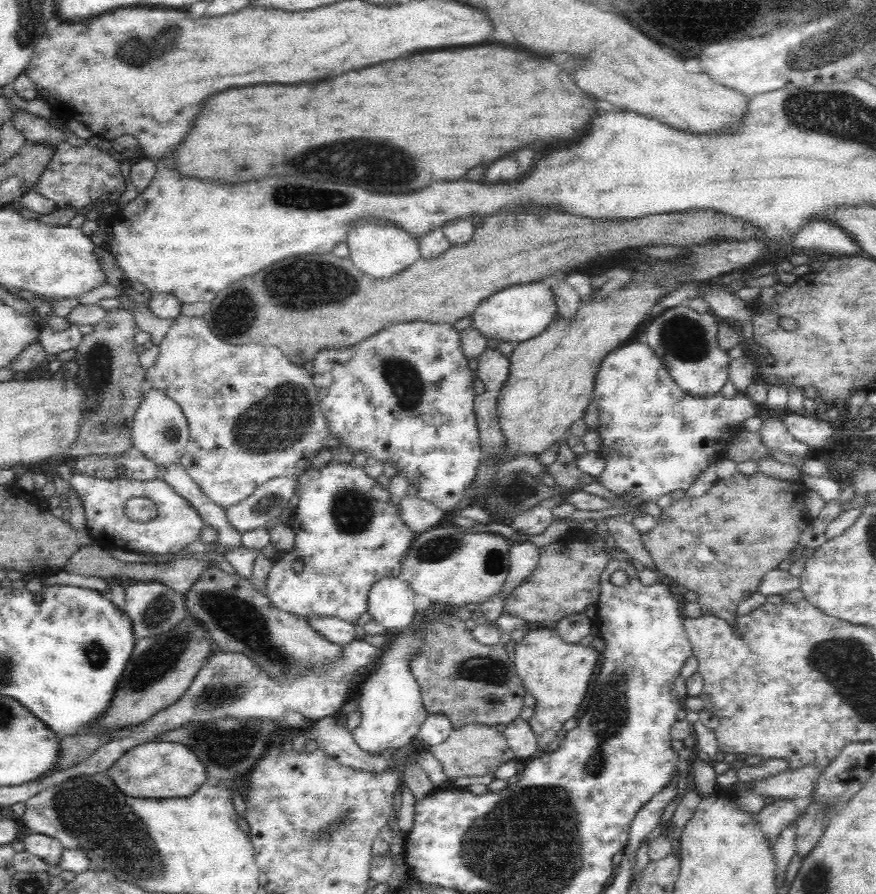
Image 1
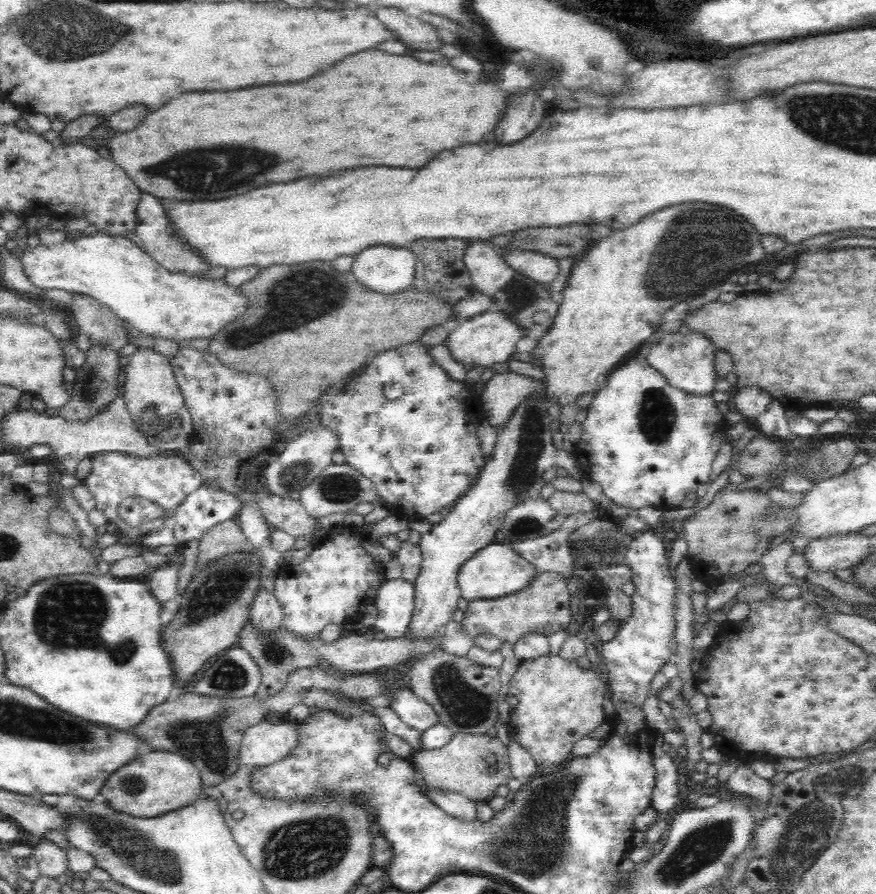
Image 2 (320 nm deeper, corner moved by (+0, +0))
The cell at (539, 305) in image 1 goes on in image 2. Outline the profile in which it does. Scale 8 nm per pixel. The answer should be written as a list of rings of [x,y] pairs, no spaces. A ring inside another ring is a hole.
[[[494,309],[471,317],[449,327],[448,336],[444,340],[450,356],[468,370],[472,367],[490,368],[498,362],[511,360],[516,342],[522,338],[522,329],[516,326],[514,319]]]

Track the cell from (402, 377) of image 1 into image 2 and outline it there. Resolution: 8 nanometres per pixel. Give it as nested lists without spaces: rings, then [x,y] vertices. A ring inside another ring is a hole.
[[[416,341],[394,350],[387,350],[375,356],[366,366],[360,368],[352,382],[340,390],[338,383],[322,395],[316,404],[321,424],[337,430],[339,452],[345,456],[345,463],[372,481],[374,490],[387,504],[390,515],[410,520],[412,516],[430,516],[442,508],[452,508],[479,477],[485,465],[476,437],[476,424],[468,420],[468,398],[472,389],[464,381],[456,381],[436,364],[428,355],[428,347]],[[400,383],[404,394],[388,399],[384,393],[385,384]]]

